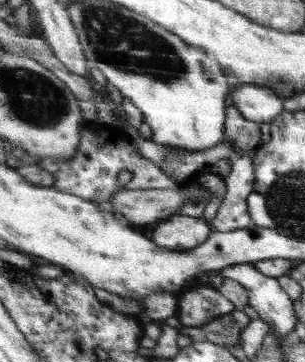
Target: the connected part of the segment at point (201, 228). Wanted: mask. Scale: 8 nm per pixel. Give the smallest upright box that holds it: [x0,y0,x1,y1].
[153,213,212,252]

